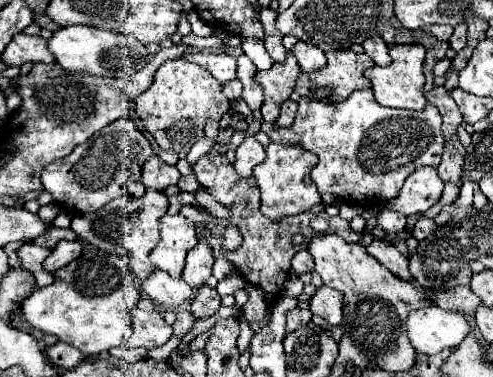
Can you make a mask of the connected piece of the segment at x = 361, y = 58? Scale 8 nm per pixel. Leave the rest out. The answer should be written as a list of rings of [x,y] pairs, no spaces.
[[[353,50],[327,52],[327,66],[317,72],[301,74],[295,92],[323,102],[341,102],[353,90],[369,88],[371,82],[363,76],[363,70],[371,66],[373,60],[369,56],[355,54]]]

